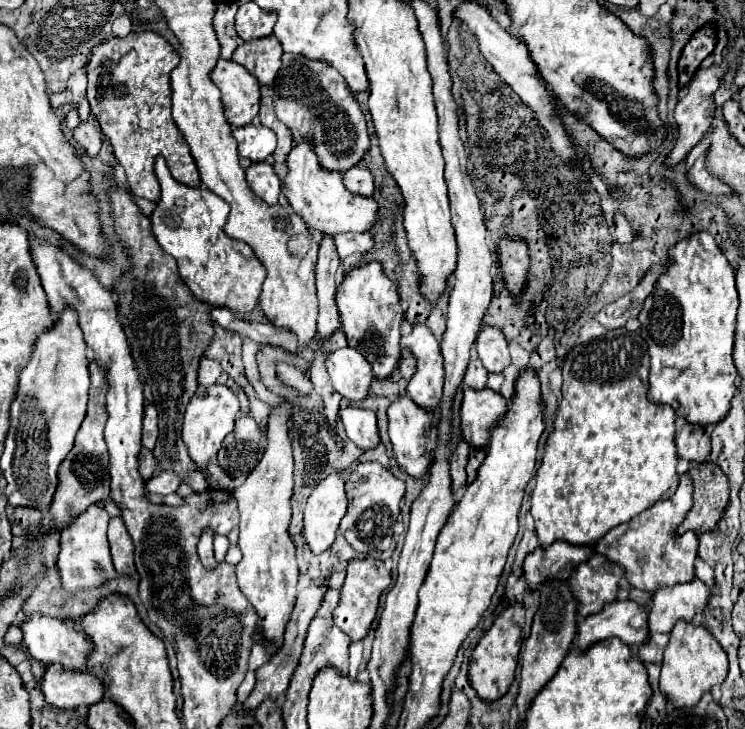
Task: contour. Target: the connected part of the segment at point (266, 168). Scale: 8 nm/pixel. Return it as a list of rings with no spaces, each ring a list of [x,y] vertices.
[[[258,162],[246,168],[246,182],[252,188],[252,192],[262,198],[266,204],[274,206],[280,196],[280,178],[274,172],[272,164]]]

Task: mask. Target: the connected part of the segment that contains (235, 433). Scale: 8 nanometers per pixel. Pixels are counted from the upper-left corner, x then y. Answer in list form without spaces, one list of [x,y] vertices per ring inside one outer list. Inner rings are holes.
[[[240,416],[234,430],[224,438],[218,452],[218,466],[242,482],[246,474],[260,462],[264,454],[264,438],[252,416]]]

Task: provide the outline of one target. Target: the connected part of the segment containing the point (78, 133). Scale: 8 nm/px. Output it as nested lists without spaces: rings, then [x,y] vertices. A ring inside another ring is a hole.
[[[84,122],[74,130],[74,140],[78,142],[78,146],[82,146],[86,150],[86,154],[94,160],[98,156],[98,150],[102,146],[100,140],[100,132],[94,128],[92,122]]]

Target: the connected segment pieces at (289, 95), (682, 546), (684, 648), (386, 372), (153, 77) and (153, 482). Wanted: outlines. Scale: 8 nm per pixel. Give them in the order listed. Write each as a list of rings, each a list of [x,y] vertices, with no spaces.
[[[282,54],[282,68],[274,80],[276,116],[288,124],[296,142],[308,140],[316,146],[320,164],[340,174],[356,166],[370,148],[366,118],[348,84],[332,66],[308,60],[300,54]]]
[[[690,474],[680,476],[680,486],[676,494],[668,500],[658,500],[654,506],[632,518],[626,526],[620,524],[610,530],[598,544],[596,550],[610,558],[612,562],[620,562],[626,568],[626,580],[640,590],[656,592],[664,586],[676,586],[682,582],[690,582],[694,578],[694,558],[698,554],[698,538],[694,532],[676,534],[676,528],[684,520],[686,512],[692,506],[692,478]]]
[[[678,622],[670,632],[670,644],[664,650],[662,674],[660,674],[660,692],[674,702],[676,708],[694,706],[704,692],[710,692],[712,686],[720,686],[728,676],[728,658],[722,646],[710,636],[702,626],[692,626]]]
[[[380,262],[362,264],[352,268],[338,286],[336,304],[342,316],[342,330],[348,338],[348,346],[360,350],[368,358],[374,378],[388,380],[400,364],[400,326],[404,320],[396,282],[384,276]]]
[[[130,32],[126,38],[110,36],[96,44],[86,66],[90,110],[114,146],[114,156],[126,172],[130,192],[152,202],[160,198],[154,173],[158,154],[166,158],[178,182],[194,188],[200,186],[200,174],[188,142],[178,132],[170,114],[170,72],[178,62],[178,52],[162,36],[154,32]]]
[[[160,472],[158,476],[152,476],[146,482],[146,490],[160,494],[160,496],[166,496],[166,494],[172,494],[178,488],[178,484],[180,484],[180,478],[176,478],[176,474]]]

